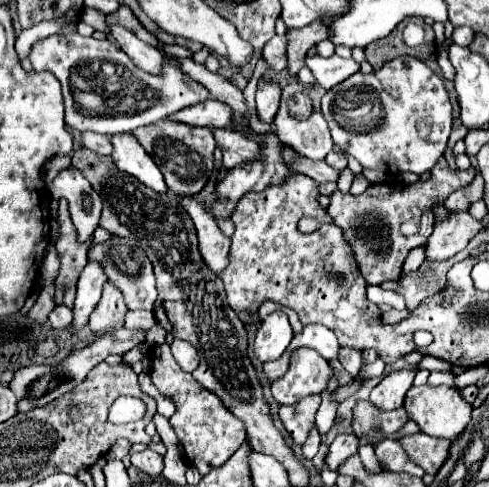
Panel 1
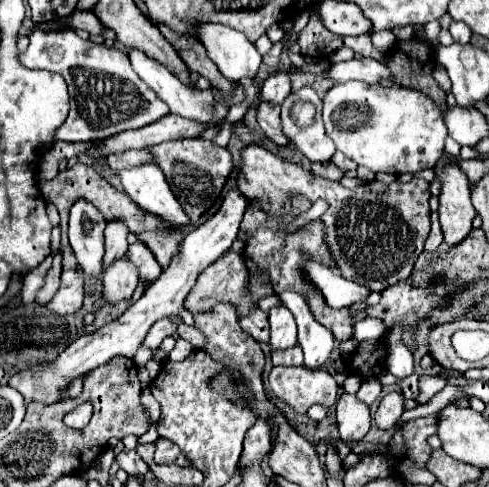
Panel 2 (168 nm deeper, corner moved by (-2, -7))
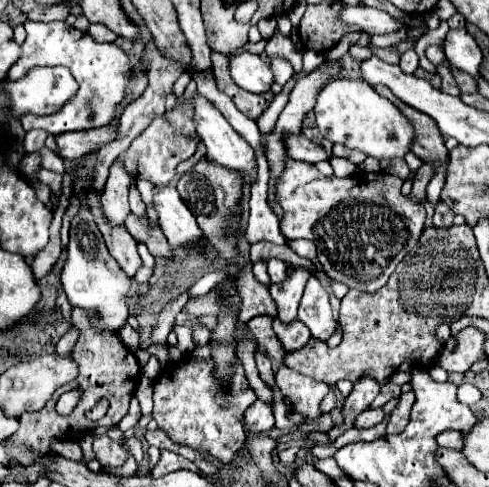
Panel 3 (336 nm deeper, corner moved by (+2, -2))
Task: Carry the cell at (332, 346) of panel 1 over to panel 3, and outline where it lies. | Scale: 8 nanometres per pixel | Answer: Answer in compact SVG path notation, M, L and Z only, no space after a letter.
M269 259L267 261L267 271L271 275L271 283L283 283L287 279L287 273L285 273L285 263L279 261L279 259Z

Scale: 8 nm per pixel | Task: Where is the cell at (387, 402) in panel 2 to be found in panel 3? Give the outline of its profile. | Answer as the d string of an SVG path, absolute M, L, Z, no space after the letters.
M367 409L355 419L353 427L355 429L369 429L369 427L375 427L377 423L381 423L383 417L385 417L385 413L381 409Z

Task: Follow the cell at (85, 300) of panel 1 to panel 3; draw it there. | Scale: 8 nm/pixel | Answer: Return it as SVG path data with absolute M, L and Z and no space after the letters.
M117 159L109 169L107 185L101 195L101 209L111 223L121 225L129 213L129 201L127 201L129 185L131 185L131 175L129 171L125 171L121 159Z

